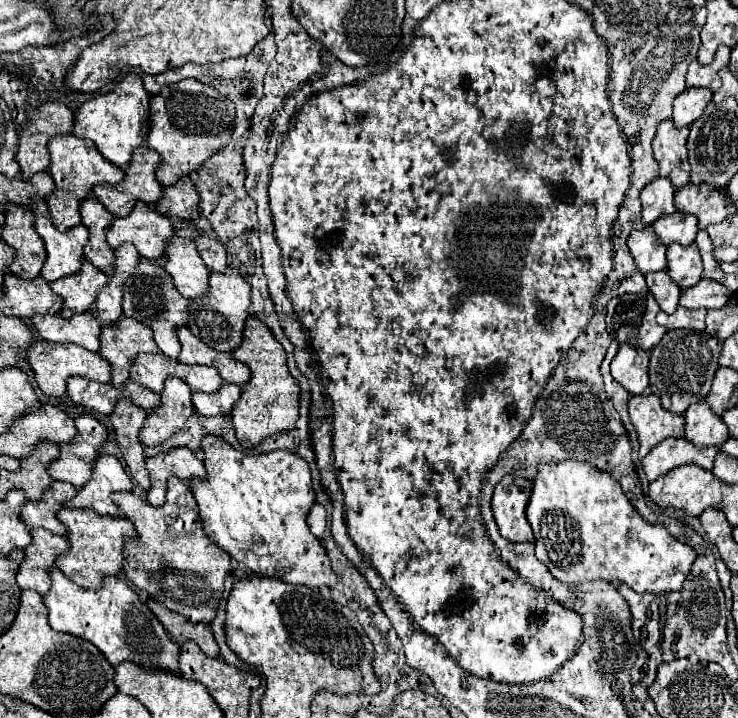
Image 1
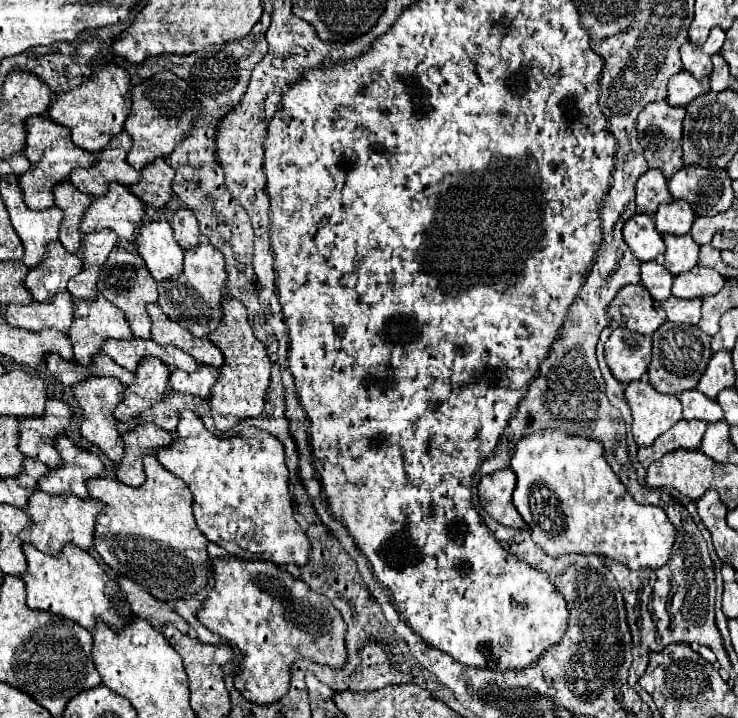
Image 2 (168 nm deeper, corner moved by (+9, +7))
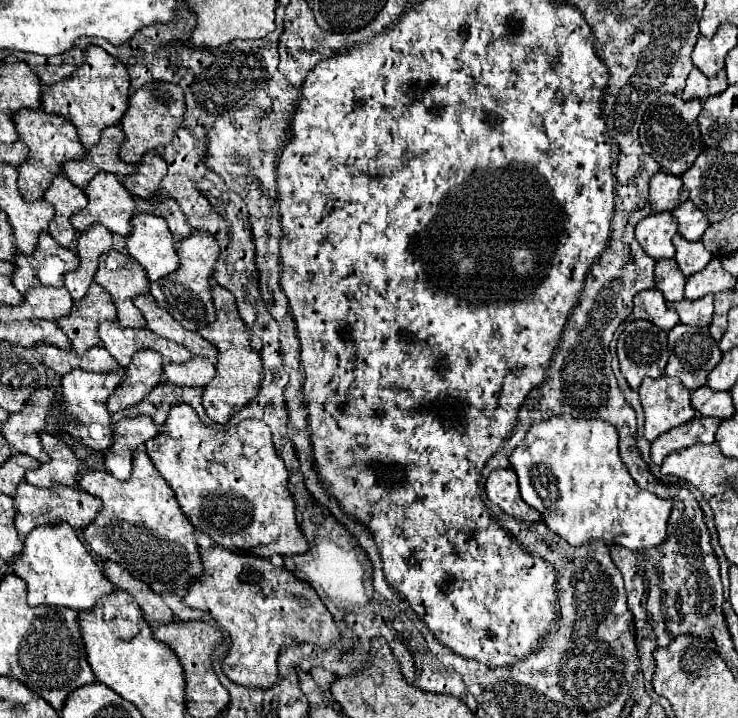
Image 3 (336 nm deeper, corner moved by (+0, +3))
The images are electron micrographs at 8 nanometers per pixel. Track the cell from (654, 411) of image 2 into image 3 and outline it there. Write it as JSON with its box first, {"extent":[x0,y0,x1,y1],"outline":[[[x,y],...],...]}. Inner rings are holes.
{"extent":[639,375,695,441],"outline":[[[661,375],[659,379],[643,379],[639,395],[641,395],[641,405],[645,409],[645,439],[647,441],[657,439],[659,435],[667,433],[669,429],[695,417],[695,409],[689,399],[691,391],[677,379],[669,379],[665,375]]]}

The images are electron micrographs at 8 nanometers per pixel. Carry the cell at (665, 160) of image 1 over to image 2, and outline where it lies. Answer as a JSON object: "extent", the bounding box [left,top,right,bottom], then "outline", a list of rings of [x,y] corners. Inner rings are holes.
{"extent":[638,101,686,179],"outline":[[[656,101],[652,105],[646,105],[640,111],[638,117],[638,137],[644,139],[644,157],[652,169],[660,169],[666,179],[670,179],[676,171],[682,169],[682,157],[680,157],[680,141],[682,141],[682,119],[686,111],[684,109],[672,109],[666,105],[666,101]]]}

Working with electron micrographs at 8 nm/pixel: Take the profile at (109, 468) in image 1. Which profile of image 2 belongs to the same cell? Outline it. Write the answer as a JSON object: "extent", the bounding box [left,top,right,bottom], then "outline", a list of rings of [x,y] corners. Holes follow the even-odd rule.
{"extent":[40,435,104,499],"outline":[[[66,435],[56,439],[56,447],[62,455],[62,465],[60,469],[50,469],[50,473],[40,479],[40,489],[50,495],[70,493],[80,499],[88,499],[86,481],[92,477],[104,477],[104,463],[96,453],[74,445]]]}

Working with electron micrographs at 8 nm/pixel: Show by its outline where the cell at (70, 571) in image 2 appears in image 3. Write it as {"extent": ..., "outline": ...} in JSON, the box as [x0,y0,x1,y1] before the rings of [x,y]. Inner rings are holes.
{"extent":[7,523,115,611],"outline":[[[67,523],[39,525],[33,529],[23,539],[23,551],[11,557],[7,565],[27,583],[29,605],[63,605],[75,611],[91,611],[101,595],[115,591],[87,547],[79,541],[75,529]]]}

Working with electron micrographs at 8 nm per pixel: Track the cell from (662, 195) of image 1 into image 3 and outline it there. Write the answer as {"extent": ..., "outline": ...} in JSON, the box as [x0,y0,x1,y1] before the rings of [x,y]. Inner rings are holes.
{"extent":[649,171,687,213],"outline":[[[659,171],[657,175],[651,177],[649,203],[653,207],[653,213],[673,211],[685,199],[687,199],[687,191],[683,189],[681,177],[675,177],[675,175],[669,175],[663,171]]]}

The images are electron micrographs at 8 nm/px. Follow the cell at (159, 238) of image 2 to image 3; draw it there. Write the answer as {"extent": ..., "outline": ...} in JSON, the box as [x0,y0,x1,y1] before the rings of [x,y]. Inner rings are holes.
{"extent":[127,213,177,281],"outline":[[[135,213],[131,217],[131,235],[127,237],[127,253],[147,271],[149,281],[157,281],[177,269],[175,241],[165,221],[151,213]]]}

